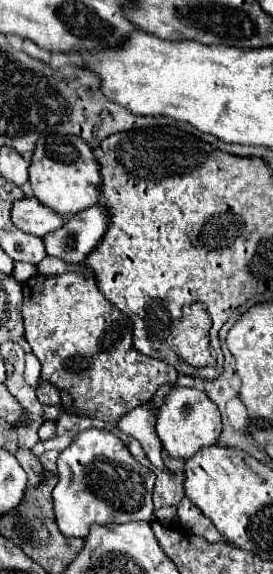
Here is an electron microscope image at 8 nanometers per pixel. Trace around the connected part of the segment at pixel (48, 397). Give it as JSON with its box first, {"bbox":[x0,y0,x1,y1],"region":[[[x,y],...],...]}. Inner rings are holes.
{"bbox":[35,381,63,407],"region":[[[39,381],[39,387],[35,389],[37,391],[37,397],[39,397],[39,401],[43,403],[43,405],[53,405],[53,407],[63,407],[61,405],[61,395],[59,395],[59,391],[51,385],[51,383],[47,383],[47,381]]]}

